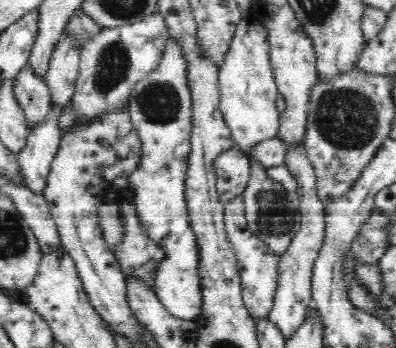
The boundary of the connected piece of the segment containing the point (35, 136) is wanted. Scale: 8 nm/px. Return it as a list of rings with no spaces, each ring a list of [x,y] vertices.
[[[52,106],[50,114],[35,128],[28,130],[26,145],[17,153],[22,184],[35,194],[43,195],[51,164],[60,147],[62,131],[58,125],[63,106]]]

